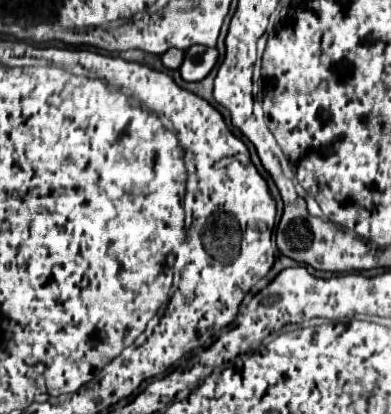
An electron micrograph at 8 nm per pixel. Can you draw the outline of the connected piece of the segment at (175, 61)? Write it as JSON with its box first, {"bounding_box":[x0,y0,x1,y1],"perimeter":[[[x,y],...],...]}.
{"bounding_box":[162,49,184,69],"perimeter":[[[168,49],[164,55],[162,55],[162,63],[164,67],[168,69],[178,69],[182,65],[182,59],[184,59],[184,51],[182,49]]]}

